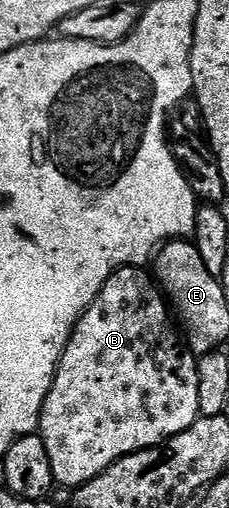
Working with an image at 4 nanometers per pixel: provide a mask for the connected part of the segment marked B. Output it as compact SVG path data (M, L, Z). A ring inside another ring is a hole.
M139 266L130 268L118 268L105 282L105 286L97 294L97 298L85 310L85 314L75 324L73 334L63 351L63 357L59 360L59 369L55 372L55 380L51 384L49 394L43 403L41 418L39 419L38 435L43 437L45 450L49 450L49 466L53 466L53 478L56 485L64 484L68 490L81 487L85 482L97 478L101 474L120 460L122 456L128 456L134 452L140 452L146 448L155 448L158 444L164 444L169 438L189 430L193 422L199 419L199 407L197 406L197 366L198 359L194 352L187 347L173 323L172 313L169 305L150 271Z

